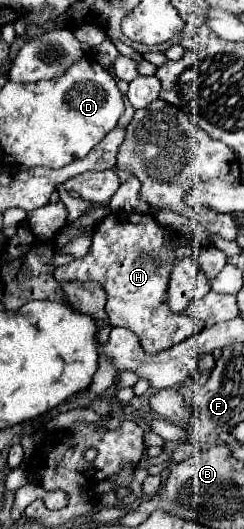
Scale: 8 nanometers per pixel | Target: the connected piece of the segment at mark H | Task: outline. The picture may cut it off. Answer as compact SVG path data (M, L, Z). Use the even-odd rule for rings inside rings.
M123 213L121 221L101 221L93 233L91 251L83 259L75 259L67 265L57 267L53 277L61 285L69 283L69 281L95 281L95 283L99 283L107 293L105 311L107 311L109 319L113 321L113 325L119 325L119 327L133 331L139 337L141 347L145 351L159 353L159 351L165 351L177 343L181 343L183 339L193 335L197 329L195 319L177 315L177 313L169 311L169 305L167 305L167 283L169 283L169 273L171 273L173 265L181 257L193 253L191 249L177 247L177 241L179 241L179 235L175 231L171 231L169 227L161 229L161 225L151 215Z

